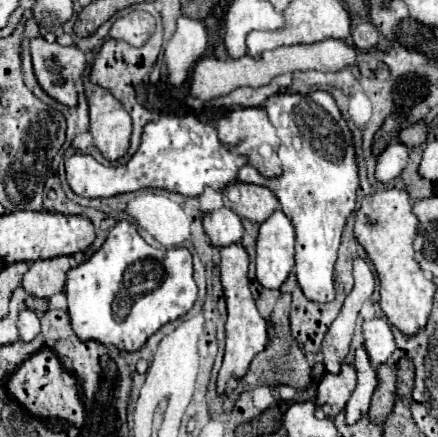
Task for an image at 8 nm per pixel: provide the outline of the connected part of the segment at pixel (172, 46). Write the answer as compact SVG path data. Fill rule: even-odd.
M186 16L178 18L178 28L164 50L168 82L172 86L180 86L188 78L190 68L204 54L206 42L208 38L202 22Z

